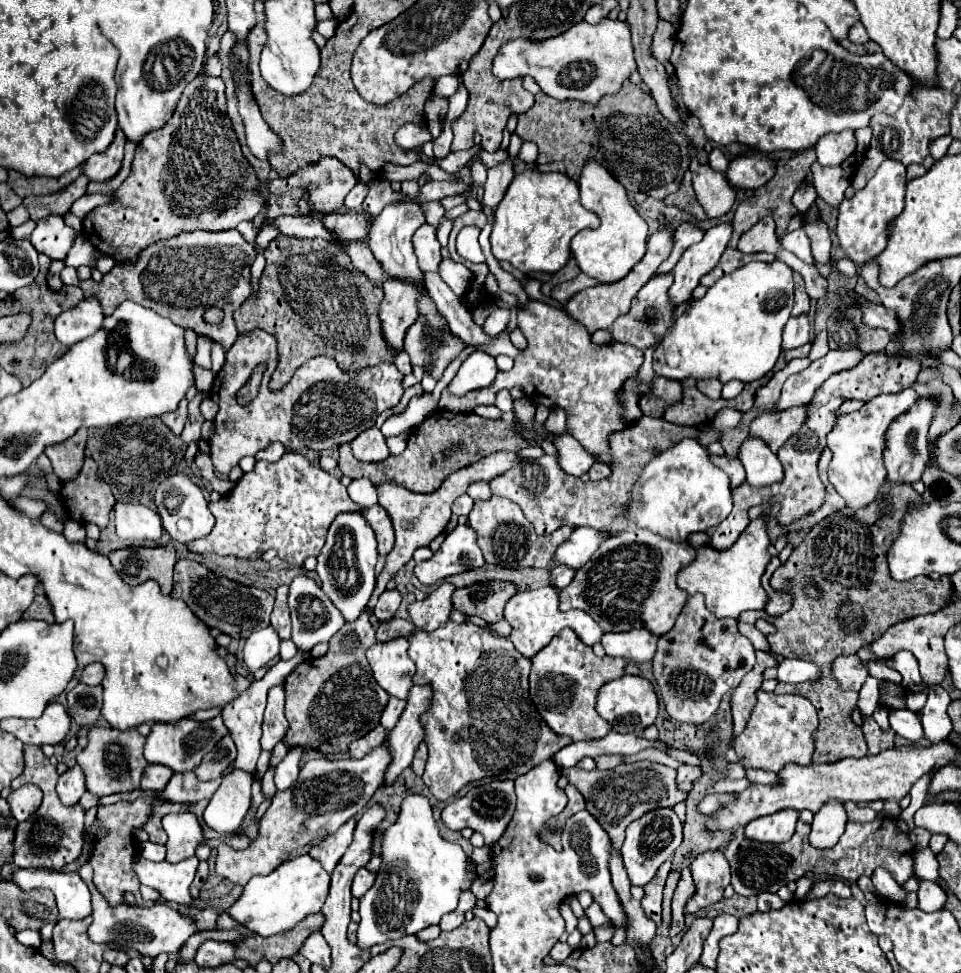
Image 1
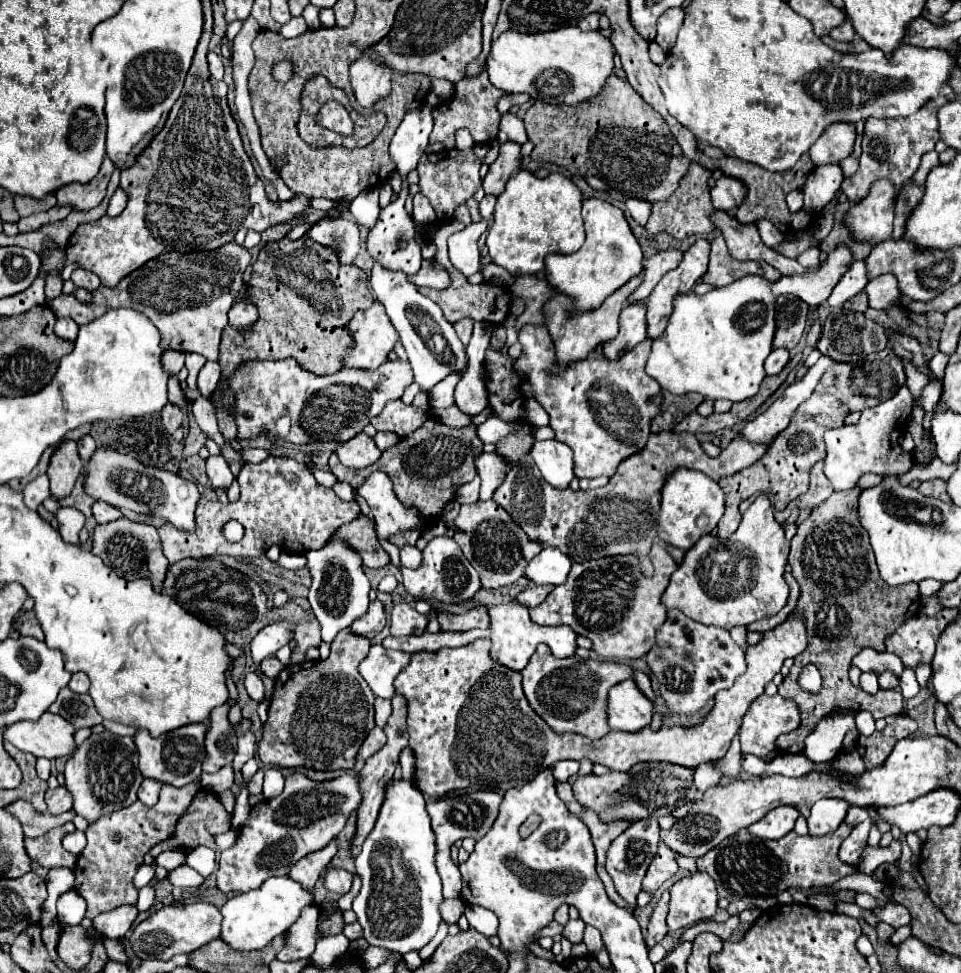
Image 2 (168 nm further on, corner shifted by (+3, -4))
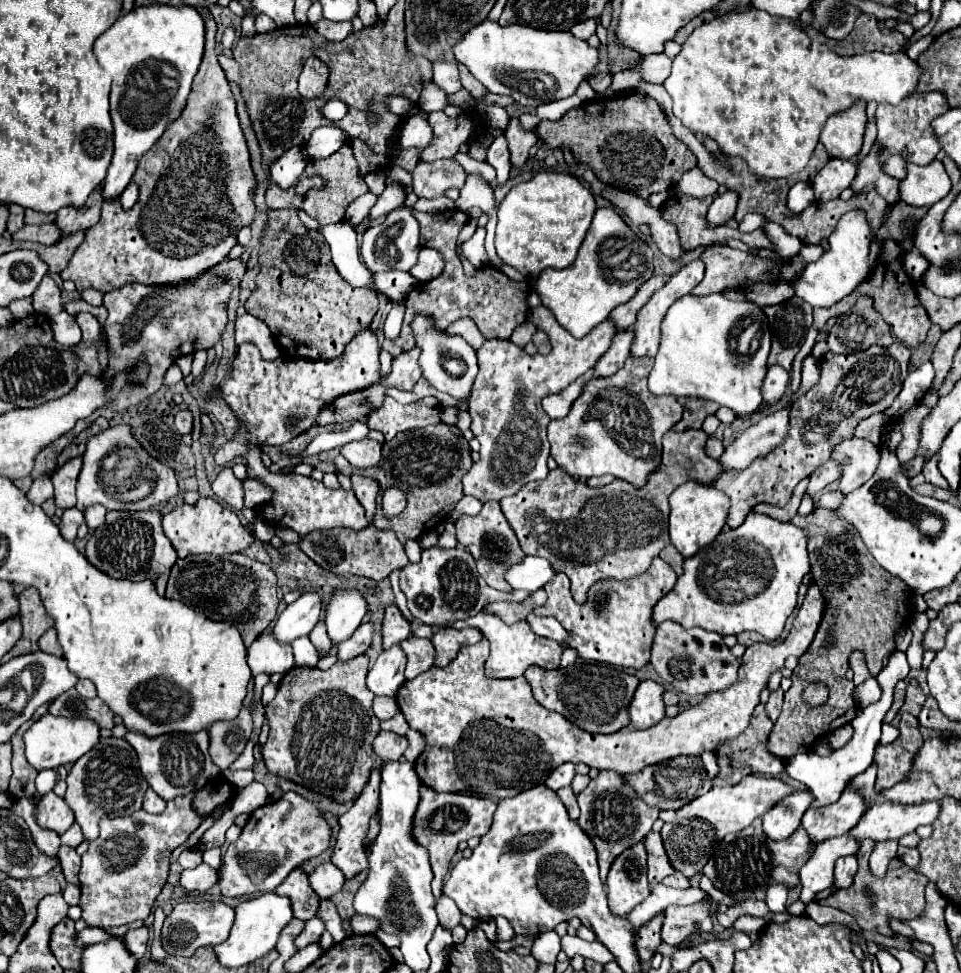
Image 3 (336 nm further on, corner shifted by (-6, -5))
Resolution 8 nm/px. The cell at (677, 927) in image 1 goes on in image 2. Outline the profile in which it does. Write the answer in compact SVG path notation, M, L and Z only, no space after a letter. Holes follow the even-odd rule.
M663 891L653 915L651 915L651 921L649 921L649 935L645 939L647 947L653 947L657 945L665 935L667 935L667 923L665 923L665 917L669 913L669 891Z

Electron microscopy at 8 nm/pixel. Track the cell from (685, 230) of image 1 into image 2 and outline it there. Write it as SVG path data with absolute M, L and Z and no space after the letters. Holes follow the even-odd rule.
M665 249L665 251L659 251L655 255L651 255L649 259L643 261L645 265L645 279L643 283L631 293L629 297L629 303L633 301L643 301L645 297L649 297L649 293L655 289L655 285L661 281L661 277L675 269L683 259L683 251L681 249Z

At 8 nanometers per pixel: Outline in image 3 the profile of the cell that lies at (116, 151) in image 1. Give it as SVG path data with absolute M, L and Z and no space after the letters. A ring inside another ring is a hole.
M96 190L90 194L88 202L82 208L68 206L58 210L56 226L60 228L60 234L74 234L94 226L100 220L100 208L102 208L102 190Z

